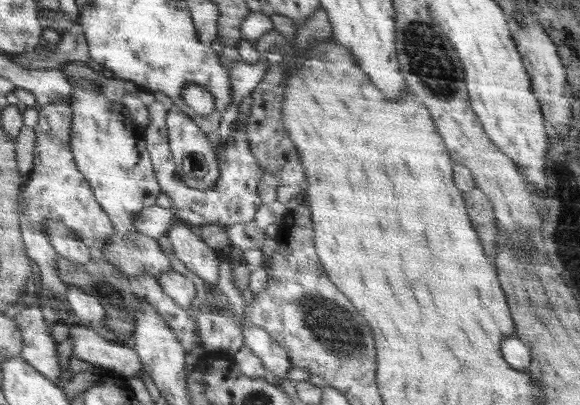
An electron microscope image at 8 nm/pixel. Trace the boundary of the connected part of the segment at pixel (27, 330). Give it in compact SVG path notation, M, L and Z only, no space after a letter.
M39 304L21 310L16 322L24 336L22 356L50 380L59 383L63 374L63 368L59 364L59 340L53 338L52 329L47 326L45 314Z

